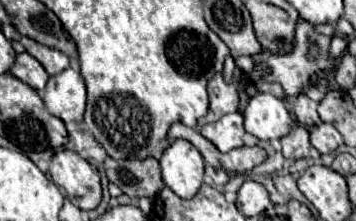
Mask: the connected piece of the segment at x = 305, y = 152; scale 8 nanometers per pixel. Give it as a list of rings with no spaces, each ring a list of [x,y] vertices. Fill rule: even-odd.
[[[295,126],[287,136],[281,138],[283,156],[287,160],[299,160],[299,158],[321,158],[321,154],[311,146],[309,132],[303,126]]]

